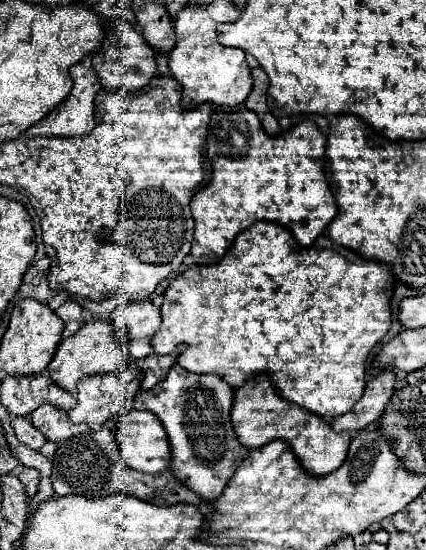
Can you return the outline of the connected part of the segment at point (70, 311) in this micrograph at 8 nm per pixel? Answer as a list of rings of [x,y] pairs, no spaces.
[[[68,300],[66,304],[62,304],[58,310],[56,310],[56,314],[58,314],[58,318],[62,318],[62,322],[64,322],[64,332],[62,332],[62,338],[68,338],[68,336],[72,336],[72,334],[76,334],[78,330],[80,330],[80,326],[82,326],[82,308],[80,308],[80,304],[76,304],[76,302],[72,302],[72,300]]]

